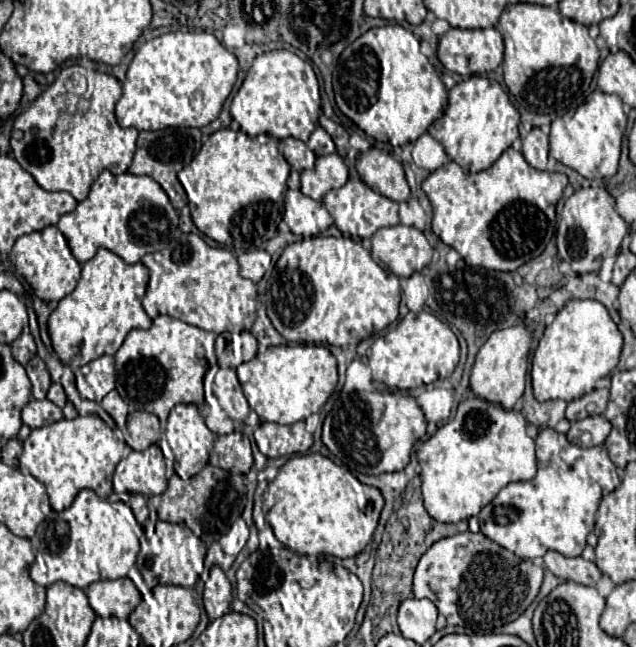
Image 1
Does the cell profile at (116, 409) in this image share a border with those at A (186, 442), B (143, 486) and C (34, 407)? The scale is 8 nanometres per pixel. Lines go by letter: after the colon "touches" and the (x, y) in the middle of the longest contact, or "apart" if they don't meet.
A: apart
B: apart
C: apart

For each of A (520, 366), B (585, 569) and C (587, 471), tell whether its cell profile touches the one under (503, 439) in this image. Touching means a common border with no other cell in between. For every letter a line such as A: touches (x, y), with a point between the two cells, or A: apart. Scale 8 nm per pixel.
A: touches (491, 402)
B: apart
C: touches (521, 480)

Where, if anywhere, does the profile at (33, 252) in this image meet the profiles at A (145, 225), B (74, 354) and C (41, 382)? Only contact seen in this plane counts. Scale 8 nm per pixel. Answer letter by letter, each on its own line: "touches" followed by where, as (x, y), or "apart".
A: touches (68, 245)
B: touches (74, 287)
C: apart

